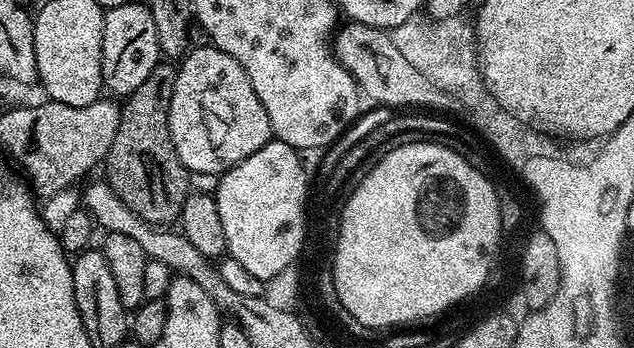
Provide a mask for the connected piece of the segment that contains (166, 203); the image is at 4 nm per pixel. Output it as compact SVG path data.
M158 62L157 67L151 69L147 81L143 81L143 85L139 85L139 89L132 91L120 104L119 129L115 129L115 141L111 141L111 149L103 164L104 182L115 189L119 201L123 201L123 205L127 205L131 213L137 213L143 221L154 225L176 224L180 220L183 205L191 194L191 173L185 168L183 161L179 161L179 153L175 153L175 145L169 132L169 106L176 76L177 67L172 62Z

